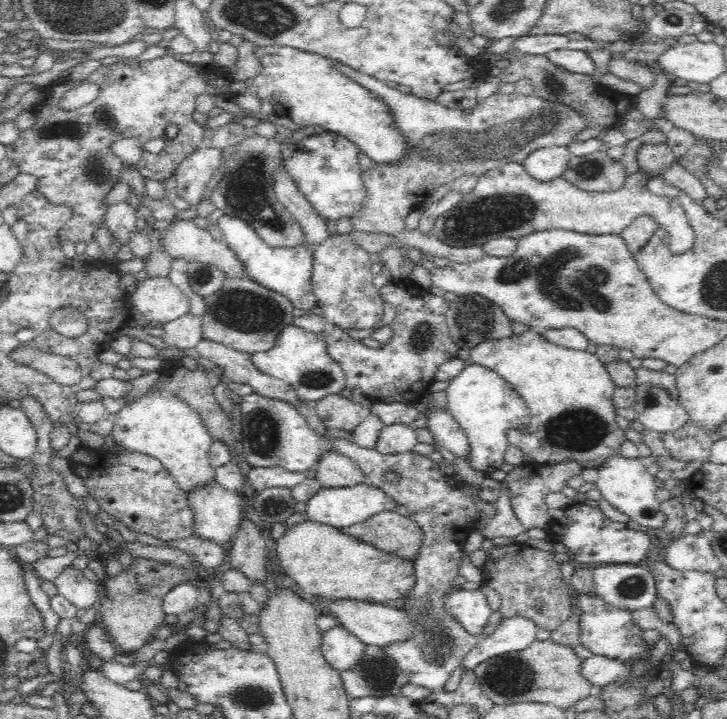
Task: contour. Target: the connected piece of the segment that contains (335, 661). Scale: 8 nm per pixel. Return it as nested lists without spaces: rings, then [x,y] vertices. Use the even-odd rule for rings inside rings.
[[[339,624],[322,633],[322,655],[338,672],[350,670],[360,660],[364,650],[365,645]]]

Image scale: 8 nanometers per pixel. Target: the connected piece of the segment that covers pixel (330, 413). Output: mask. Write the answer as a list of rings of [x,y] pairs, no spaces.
[[[328,395],[314,403],[316,414],[326,428],[353,431],[371,413],[369,403],[358,403],[355,399],[341,395]]]

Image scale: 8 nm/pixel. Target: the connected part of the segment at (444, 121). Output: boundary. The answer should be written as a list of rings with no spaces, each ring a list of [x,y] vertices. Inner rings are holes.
[[[329,60],[329,64],[354,80],[359,86],[374,94],[383,104],[388,105],[394,125],[404,141],[406,141],[405,156],[396,163],[380,164],[372,162],[369,170],[362,171],[362,183],[366,189],[366,200],[352,216],[350,222],[353,228],[366,233],[390,235],[400,234],[405,228],[406,217],[414,210],[422,211],[431,196],[442,186],[450,186],[462,176],[479,176],[490,173],[490,170],[506,166],[510,162],[522,163],[532,152],[550,146],[567,147],[572,143],[574,136],[585,129],[584,118],[580,113],[566,105],[553,104],[532,95],[521,98],[516,94],[494,93],[486,100],[479,102],[474,108],[463,111],[451,109],[437,104],[434,100],[413,96],[398,89],[390,88],[386,82],[353,70],[351,67]]]

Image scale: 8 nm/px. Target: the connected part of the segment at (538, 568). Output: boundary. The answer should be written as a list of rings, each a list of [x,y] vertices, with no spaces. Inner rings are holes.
[[[526,543],[494,546],[487,551],[486,563],[480,568],[483,582],[500,597],[502,618],[532,619],[538,630],[554,632],[568,620],[571,613],[571,592],[562,577],[561,563],[544,550],[536,550]]]

